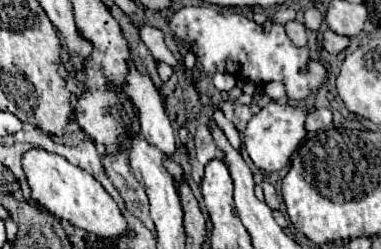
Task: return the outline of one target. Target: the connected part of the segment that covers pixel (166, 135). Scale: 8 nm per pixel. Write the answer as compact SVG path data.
M129 60L127 66L129 66L129 72L125 78L125 94L137 106L143 138L149 144L155 144L157 148L161 148L161 152L169 156L175 152L175 130L171 126L171 120L165 114L161 94L155 88L149 74L137 70L133 60Z

